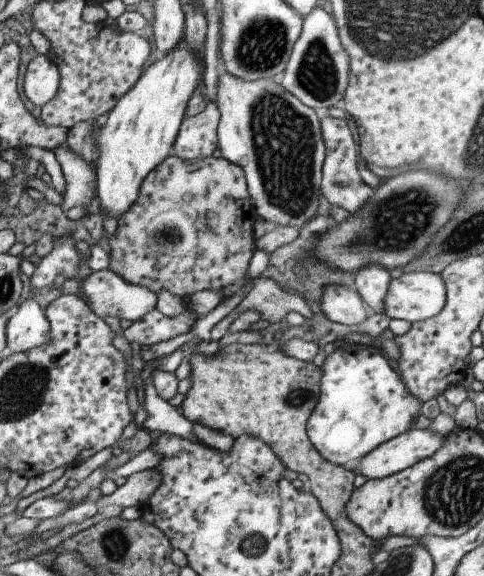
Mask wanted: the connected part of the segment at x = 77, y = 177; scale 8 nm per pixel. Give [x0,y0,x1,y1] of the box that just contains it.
[52,142,97,212]

